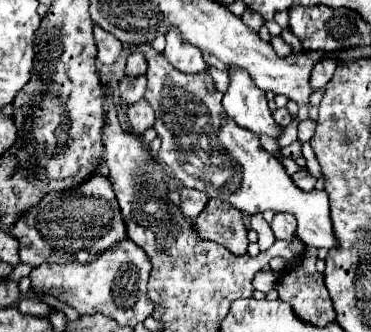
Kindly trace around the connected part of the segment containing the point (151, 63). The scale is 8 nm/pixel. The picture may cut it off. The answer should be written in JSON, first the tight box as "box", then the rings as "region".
{"box":[130,45,336,249],"region":[[[136,45],[130,47],[130,51],[142,51],[148,61],[148,87],[146,87],[146,101],[150,101],[152,109],[156,111],[156,133],[160,141],[174,141],[174,147],[166,147],[166,155],[158,155],[162,163],[174,167],[176,179],[184,187],[192,187],[198,191],[208,193],[210,197],[224,199],[232,207],[236,207],[242,213],[254,215],[262,213],[266,209],[272,209],[274,213],[292,213],[298,221],[298,237],[312,247],[324,247],[330,249],[336,245],[336,237],[332,231],[332,221],[330,221],[330,207],[328,207],[328,193],[326,191],[302,191],[292,183],[292,177],[286,173],[284,165],[276,161],[264,147],[260,145],[260,139],[244,131],[242,127],[236,127],[228,115],[224,115],[222,107],[222,93],[214,87],[214,79],[208,73],[196,73],[196,75],[186,75],[176,71],[162,53],[156,53],[150,45]]]}

